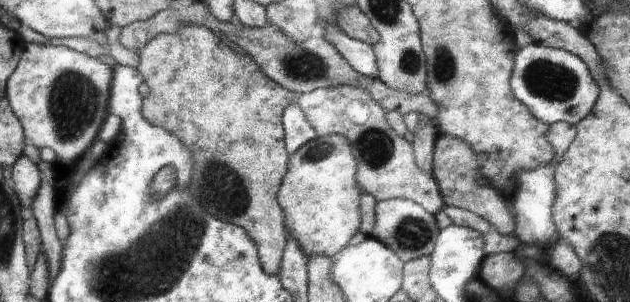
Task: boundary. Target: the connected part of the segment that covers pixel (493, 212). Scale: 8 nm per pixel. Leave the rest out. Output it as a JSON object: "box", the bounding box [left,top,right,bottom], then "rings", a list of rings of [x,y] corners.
{"box":[432,134,518,235],"rings":[[[443,134],[435,142],[432,162],[432,176],[443,193],[445,205],[475,212],[493,225],[501,235],[518,234],[518,221],[507,210],[503,195],[493,186],[479,183],[479,179],[482,177],[479,157],[470,143],[464,142],[461,138]]]}

